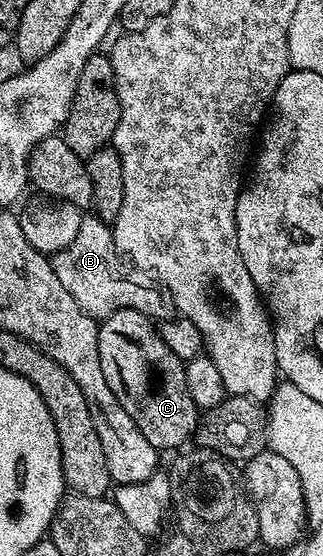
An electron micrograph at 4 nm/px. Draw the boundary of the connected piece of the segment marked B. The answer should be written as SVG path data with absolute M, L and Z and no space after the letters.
M94 215L82 218L77 237L50 258L61 287L73 295L77 307L89 316L102 319L122 309L136 309L156 323L176 316L175 305L149 275L137 271L115 249L115 235L108 222Z

